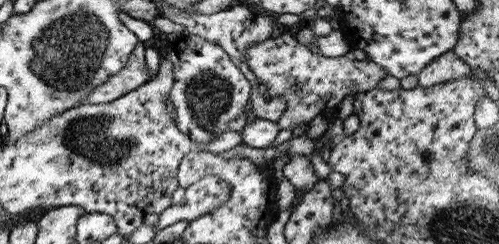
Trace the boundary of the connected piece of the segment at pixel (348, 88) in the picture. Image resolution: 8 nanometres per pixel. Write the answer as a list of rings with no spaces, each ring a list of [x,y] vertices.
[[[282,31],[276,39],[271,38],[262,43],[252,43],[252,46],[246,47],[244,61],[256,76],[257,82],[266,87],[266,94],[264,94],[266,99],[273,99],[273,96],[278,96],[283,97],[286,101],[286,110],[277,121],[280,129],[293,130],[295,127],[303,125],[306,130],[310,122],[318,115],[322,115],[329,124],[337,119],[338,105],[341,104],[346,95],[356,95],[375,89],[387,76],[386,71],[374,62],[357,61],[349,55],[341,57],[315,55],[308,46],[298,43],[294,34],[289,31]]]

